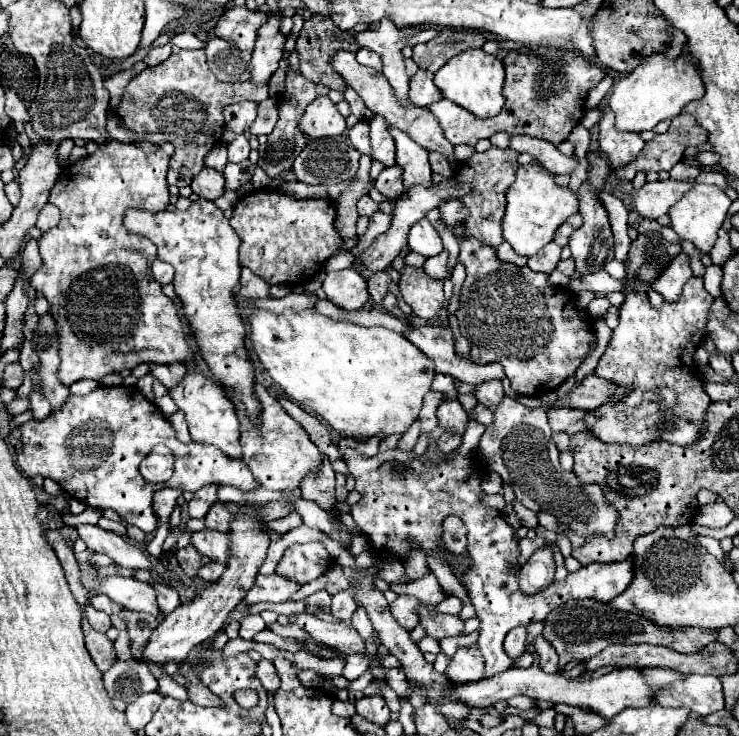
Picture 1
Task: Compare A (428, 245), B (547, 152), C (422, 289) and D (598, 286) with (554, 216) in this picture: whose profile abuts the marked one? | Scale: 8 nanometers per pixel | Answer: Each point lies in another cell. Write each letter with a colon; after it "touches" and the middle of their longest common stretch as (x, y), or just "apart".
A: apart
B: touches (543, 166)
C: apart
D: apart

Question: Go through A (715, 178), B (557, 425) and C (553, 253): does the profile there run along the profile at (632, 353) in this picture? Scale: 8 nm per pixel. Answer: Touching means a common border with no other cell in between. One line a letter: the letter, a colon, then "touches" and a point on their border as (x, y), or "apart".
A: apart
B: touches (585, 422)
C: apart

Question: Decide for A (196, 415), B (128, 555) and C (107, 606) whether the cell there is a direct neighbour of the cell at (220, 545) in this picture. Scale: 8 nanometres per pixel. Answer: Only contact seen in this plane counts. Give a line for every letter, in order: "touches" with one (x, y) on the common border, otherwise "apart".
A: apart
B: apart
C: apart

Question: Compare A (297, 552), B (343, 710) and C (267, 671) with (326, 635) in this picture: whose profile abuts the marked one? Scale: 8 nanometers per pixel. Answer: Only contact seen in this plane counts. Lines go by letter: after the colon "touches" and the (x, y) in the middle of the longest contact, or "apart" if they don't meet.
A: apart
B: apart
C: apart

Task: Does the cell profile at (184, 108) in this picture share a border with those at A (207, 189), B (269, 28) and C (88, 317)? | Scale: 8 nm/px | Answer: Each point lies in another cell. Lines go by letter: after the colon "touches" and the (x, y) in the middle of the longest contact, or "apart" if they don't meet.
A: touches (195, 176)
B: touches (257, 84)
C: touches (167, 171)

